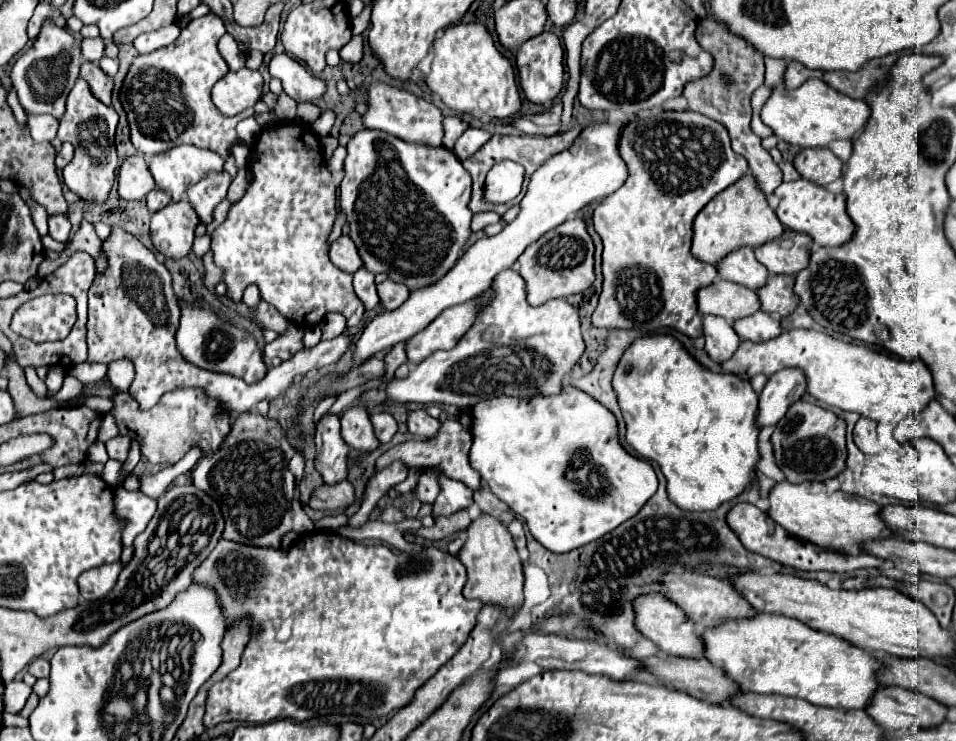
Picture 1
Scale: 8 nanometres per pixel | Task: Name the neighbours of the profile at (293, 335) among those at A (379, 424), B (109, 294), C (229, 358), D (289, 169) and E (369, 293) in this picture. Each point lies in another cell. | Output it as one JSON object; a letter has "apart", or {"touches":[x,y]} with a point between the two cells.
{"A":"apart","B":{"touches":[293,355]},"C":{"touches":[263,356]},"D":{"touches":[295,325]},"E":"apart"}

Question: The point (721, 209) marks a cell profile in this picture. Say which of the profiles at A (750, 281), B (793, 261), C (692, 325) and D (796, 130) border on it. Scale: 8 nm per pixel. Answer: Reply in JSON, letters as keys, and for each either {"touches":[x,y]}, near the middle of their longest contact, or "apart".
{"A":{"touches":[735,251]},"B":{"touches":[769,242]},"C":{"touches":[695,219]},"D":"apart"}

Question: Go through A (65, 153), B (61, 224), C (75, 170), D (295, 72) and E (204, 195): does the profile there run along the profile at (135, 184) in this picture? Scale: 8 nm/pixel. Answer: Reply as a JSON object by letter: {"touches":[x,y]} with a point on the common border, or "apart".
{"A":"apart","B":"apart","C":{"touches":[116,172]},"D":"apart","E":"apart"}

